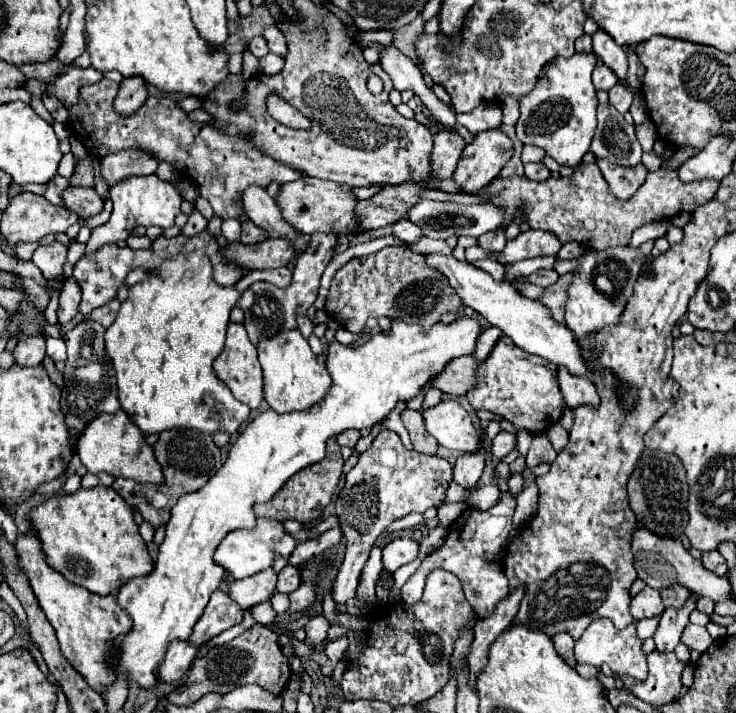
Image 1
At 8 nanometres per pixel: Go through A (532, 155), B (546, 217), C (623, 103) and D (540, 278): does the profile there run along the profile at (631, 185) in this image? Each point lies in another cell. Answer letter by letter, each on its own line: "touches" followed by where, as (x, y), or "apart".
A: apart
B: touches (610, 190)
C: apart
D: apart

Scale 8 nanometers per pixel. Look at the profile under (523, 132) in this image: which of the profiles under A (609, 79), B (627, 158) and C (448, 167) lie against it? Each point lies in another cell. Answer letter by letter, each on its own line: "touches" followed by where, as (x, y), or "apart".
A: touches (591, 78)
B: touches (595, 127)
C: apart

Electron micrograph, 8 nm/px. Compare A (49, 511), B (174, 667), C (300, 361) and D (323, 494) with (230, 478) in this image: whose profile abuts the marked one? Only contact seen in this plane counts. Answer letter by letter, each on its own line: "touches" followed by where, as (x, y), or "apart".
A: touches (136, 577)
B: touches (166, 653)
C: touches (312, 405)
D: touches (291, 476)

